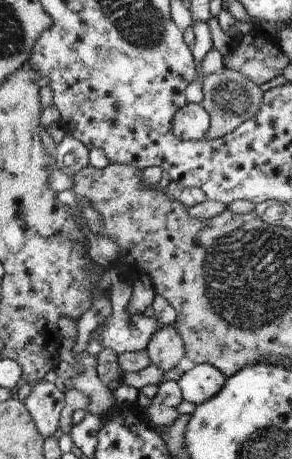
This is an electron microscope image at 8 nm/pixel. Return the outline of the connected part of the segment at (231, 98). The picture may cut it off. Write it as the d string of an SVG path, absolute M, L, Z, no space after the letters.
M226 68L221 70L221 74L204 77L203 94L204 98L199 105L209 114L211 120L205 134L205 138L210 140L222 138L245 120L252 118L258 112L263 97L262 90L248 76Z

